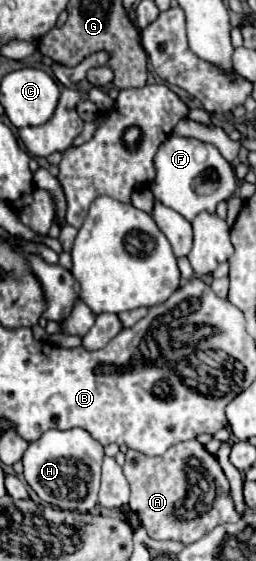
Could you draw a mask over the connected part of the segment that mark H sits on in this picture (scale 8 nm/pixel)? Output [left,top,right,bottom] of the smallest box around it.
[25,428,103,512]

